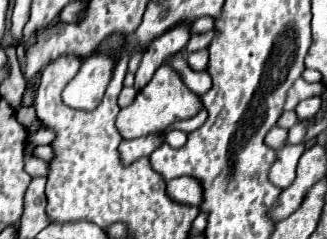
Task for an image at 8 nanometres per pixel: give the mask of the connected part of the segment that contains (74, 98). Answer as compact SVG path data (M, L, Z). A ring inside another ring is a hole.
M93 53L81 63L77 75L63 89L63 103L73 109L95 109L111 81L117 59L111 53Z

